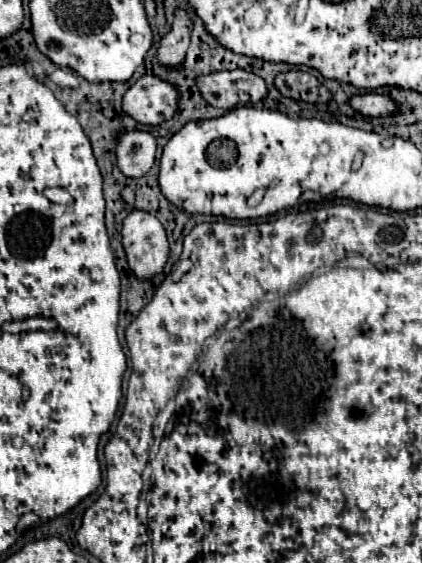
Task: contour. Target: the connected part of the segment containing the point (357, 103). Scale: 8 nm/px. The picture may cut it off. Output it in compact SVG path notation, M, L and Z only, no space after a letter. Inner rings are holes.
M379 93L355 95L349 99L349 105L365 117L381 117L381 115L391 115L395 111L395 103Z

